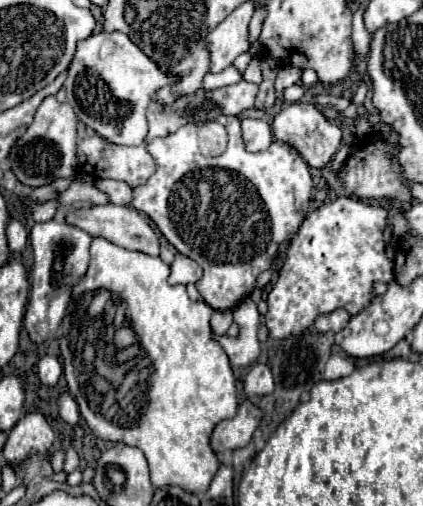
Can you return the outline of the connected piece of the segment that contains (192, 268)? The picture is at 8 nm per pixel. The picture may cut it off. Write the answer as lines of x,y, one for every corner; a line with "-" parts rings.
180,253
176,255
170,269
172,269
168,277
170,285
188,285
188,283
196,283
202,277
202,267
194,263
190,257
184,257

